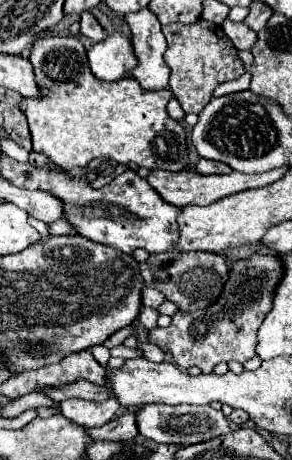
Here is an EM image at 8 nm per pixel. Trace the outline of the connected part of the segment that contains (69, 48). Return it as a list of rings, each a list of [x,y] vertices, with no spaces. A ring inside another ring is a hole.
[[[41,37],[29,49],[29,61],[37,77],[41,97],[23,99],[21,109],[33,139],[33,151],[45,153],[63,171],[85,167],[91,159],[111,157],[121,165],[135,163],[145,169],[181,171],[187,169],[187,135],[179,121],[167,115],[166,106],[173,93],[145,91],[141,85],[123,77],[117,83],[103,83],[93,77],[85,47],[71,37]]]

